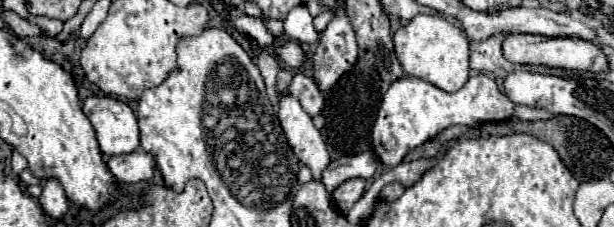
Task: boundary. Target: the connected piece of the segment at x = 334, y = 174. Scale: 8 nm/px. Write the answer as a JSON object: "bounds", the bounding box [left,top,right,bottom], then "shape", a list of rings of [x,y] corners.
{"bounds":[322,151,378,193],"shape":[[[362,151],[356,155],[342,155],[334,159],[326,171],[322,171],[322,185],[326,187],[328,193],[332,193],[342,181],[352,179],[352,177],[362,177],[368,179],[374,175],[378,167],[378,159],[372,151]]]}

